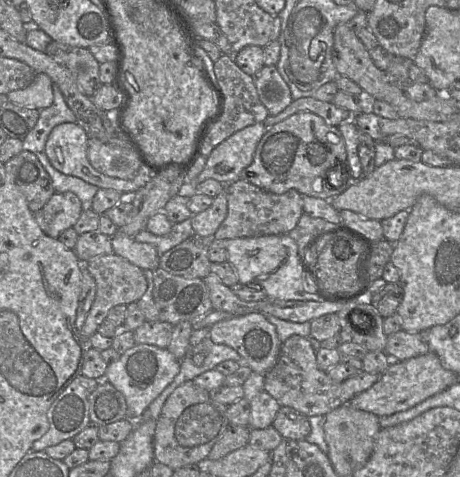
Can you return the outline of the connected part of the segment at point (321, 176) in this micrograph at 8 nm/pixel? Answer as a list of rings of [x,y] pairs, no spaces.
[[[300,112],[267,129],[256,147],[252,163],[242,171],[240,179],[274,194],[283,194],[295,189],[302,195],[330,200],[350,187],[347,184],[338,190],[334,189],[333,186],[338,185],[338,173],[335,176],[331,174],[329,178],[327,177],[327,172],[336,168],[348,172],[346,158],[344,139],[338,127],[326,124],[323,118],[313,113]]]

